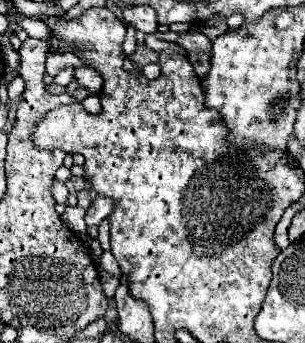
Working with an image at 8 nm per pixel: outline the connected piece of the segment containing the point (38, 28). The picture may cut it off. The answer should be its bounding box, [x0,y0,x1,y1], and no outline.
[17,18,51,40]

